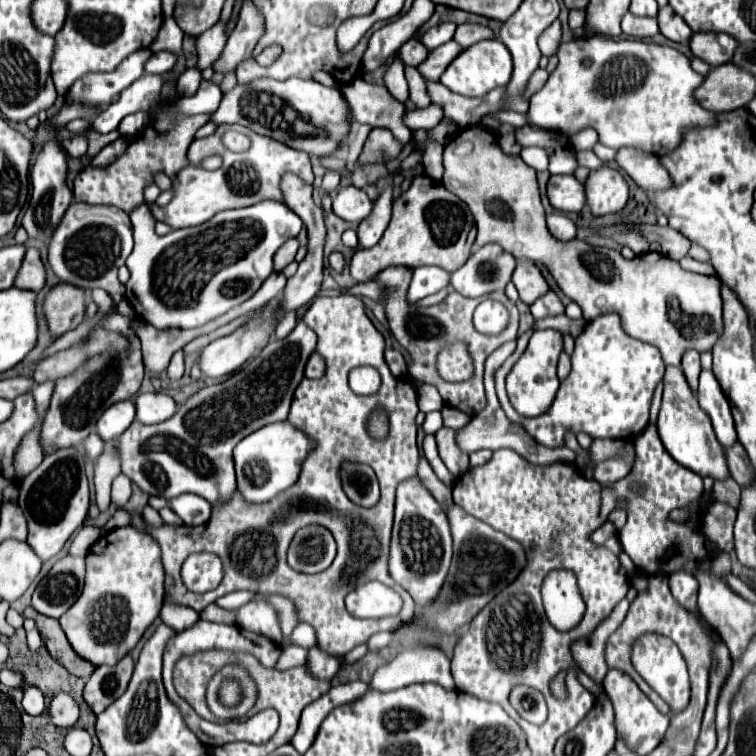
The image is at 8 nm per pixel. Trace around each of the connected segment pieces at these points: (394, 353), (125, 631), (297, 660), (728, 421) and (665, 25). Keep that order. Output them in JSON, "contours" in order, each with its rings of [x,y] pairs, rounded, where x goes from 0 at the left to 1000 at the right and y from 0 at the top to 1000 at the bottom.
{"contours":[[[[509,462],[509,478],[512,478],[512,483],[522,499],[533,499],[538,493],[538,480],[536,480],[530,464]]],[[[160,697],[134,708],[118,734],[115,734],[115,763],[112,779],[99,800],[78,819],[94,856],[126,882],[131,880],[152,880],[163,866],[168,866],[181,848],[189,843],[192,832],[205,821],[216,800],[216,745],[210,718],[192,702],[179,697]]],[[[380,853],[380,856],[374,856],[374,861],[372,861],[369,877],[366,877],[366,885],[374,888],[374,885],[385,885],[385,882],[403,878],[406,874],[406,865],[407,860],[401,858],[401,856]]],[[[933,488],[927,491],[922,525],[925,525],[925,536],[943,557],[943,567],[946,567],[951,586],[956,591],[970,589],[975,583],[975,575],[972,575],[972,565],[970,565],[964,530],[959,525],[956,515],[951,515],[951,507],[946,504],[943,491],[933,491]]],[[[885,7],[877,9],[877,12],[872,12],[869,28],[872,28],[874,44],[877,44],[882,52],[888,52],[888,54],[893,54],[893,57],[911,57],[911,52],[914,52],[914,46],[917,46],[914,36],[911,36],[898,20],[893,20]]]]}

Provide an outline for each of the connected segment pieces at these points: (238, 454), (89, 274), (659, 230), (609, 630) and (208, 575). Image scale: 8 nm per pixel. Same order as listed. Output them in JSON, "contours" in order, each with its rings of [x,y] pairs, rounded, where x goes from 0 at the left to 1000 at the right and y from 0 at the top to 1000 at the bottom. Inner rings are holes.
{"contours":[[[[382,557],[358,560],[353,565],[340,567],[337,573],[327,575],[308,597],[313,620],[313,649],[327,665],[358,663],[358,657],[366,657],[369,652],[390,642],[398,623],[398,612],[409,594],[411,583],[396,567],[385,565]]],[[[94,269],[89,282],[83,284],[83,292],[75,298],[67,313],[65,351],[81,372],[104,377],[110,382],[134,380],[147,390],[149,401],[155,403],[165,388],[165,380],[155,369],[155,356],[165,351],[173,329],[176,303],[165,279],[147,271]]],[[[845,298],[845,300],[851,300],[851,311],[858,319],[872,319],[877,324],[877,335],[893,345],[901,345],[903,340],[909,340],[917,324],[909,313],[903,313],[903,308],[888,300],[874,300],[874,298]]],[[[829,792],[819,795],[803,819],[787,832],[787,837],[779,845],[769,845],[769,848],[758,851],[758,856],[755,856],[761,874],[766,874],[769,885],[790,903],[796,903],[800,890],[806,885],[800,874],[803,845],[824,824],[832,803],[833,796]]],[[[255,731],[242,745],[239,763],[251,782],[276,782],[292,771],[295,747],[282,731]]]]}

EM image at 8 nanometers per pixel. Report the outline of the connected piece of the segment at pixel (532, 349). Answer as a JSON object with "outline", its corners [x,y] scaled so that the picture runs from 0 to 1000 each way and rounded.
{"outline":[[[718,435],[702,443],[697,464],[689,470],[689,475],[681,480],[681,485],[671,496],[671,522],[687,549],[713,552],[729,538],[729,530],[734,528],[734,520],[739,515],[734,485],[742,464],[745,464],[745,446],[739,438]]]}

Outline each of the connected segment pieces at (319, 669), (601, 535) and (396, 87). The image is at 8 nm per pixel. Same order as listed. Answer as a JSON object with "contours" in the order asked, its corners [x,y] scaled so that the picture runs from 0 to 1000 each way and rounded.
{"contours":[[[[411,856],[409,858],[409,888],[422,896],[422,898],[440,898],[446,893],[446,888],[454,880],[454,869],[446,866],[435,866],[422,856]]],[[[803,689],[803,692],[800,692],[800,694],[795,694],[790,702],[784,702],[784,705],[782,705],[782,716],[784,716],[787,721],[798,721],[798,718],[800,718],[808,708],[813,708],[813,705],[816,705],[816,702],[813,702],[813,697]]],[[[522,75],[522,81],[515,86],[515,91],[507,99],[507,110],[512,115],[512,120],[525,131],[525,134],[538,134],[541,131],[541,120],[538,120],[538,107],[533,99],[533,83],[528,81],[528,75]]]]}

